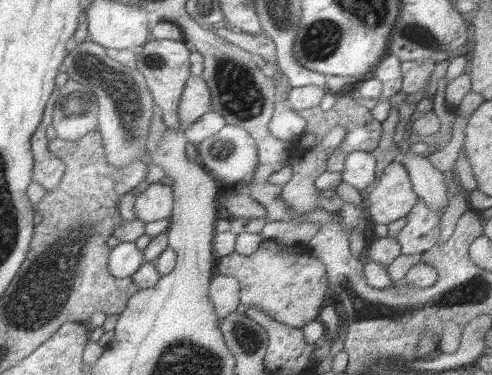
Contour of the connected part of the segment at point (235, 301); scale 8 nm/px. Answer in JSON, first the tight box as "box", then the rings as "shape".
{"box":[208,274,240,326],"shape":[[[214,274],[214,278],[210,280],[208,298],[214,306],[214,314],[218,316],[218,326],[220,326],[220,322],[228,314],[232,314],[234,310],[240,310],[240,284],[238,284],[238,280]]]}

